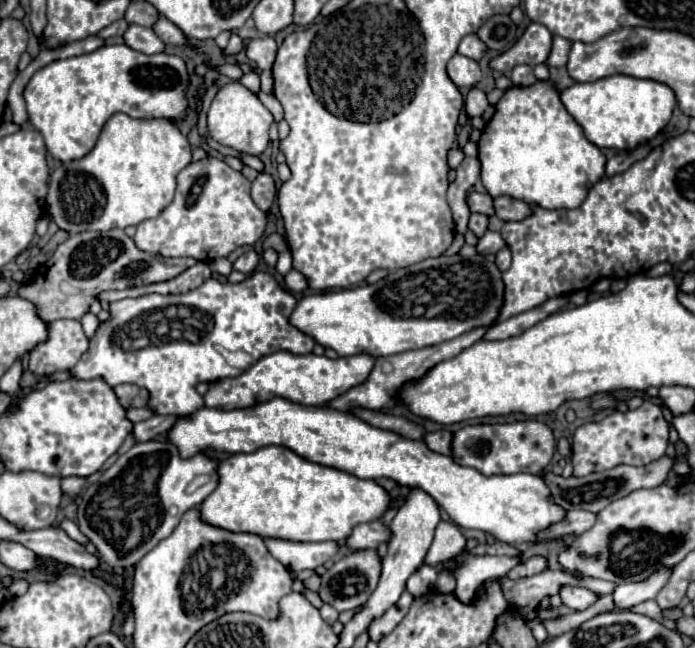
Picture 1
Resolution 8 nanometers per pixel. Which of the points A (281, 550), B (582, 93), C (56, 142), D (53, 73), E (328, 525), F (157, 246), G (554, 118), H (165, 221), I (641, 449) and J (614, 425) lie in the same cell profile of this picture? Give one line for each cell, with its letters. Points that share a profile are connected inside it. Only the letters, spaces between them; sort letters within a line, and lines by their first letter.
A
B
C D
E
F H
G
I J

